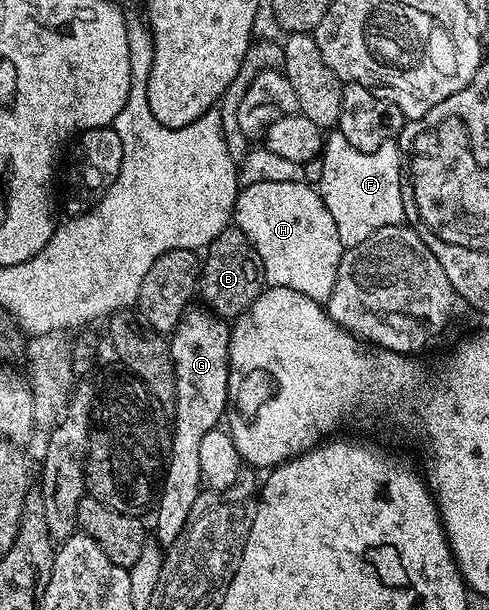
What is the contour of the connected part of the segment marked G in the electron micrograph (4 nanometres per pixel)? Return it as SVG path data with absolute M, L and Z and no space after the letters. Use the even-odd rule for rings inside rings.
M196 305L185 311L180 324L171 336L174 377L176 378L175 414L171 419L170 450L166 470L158 487L155 542L167 549L182 533L194 501L198 501L202 484L202 465L198 445L206 433L217 430L229 410L228 405L228 350L232 336L229 324L219 315Z

